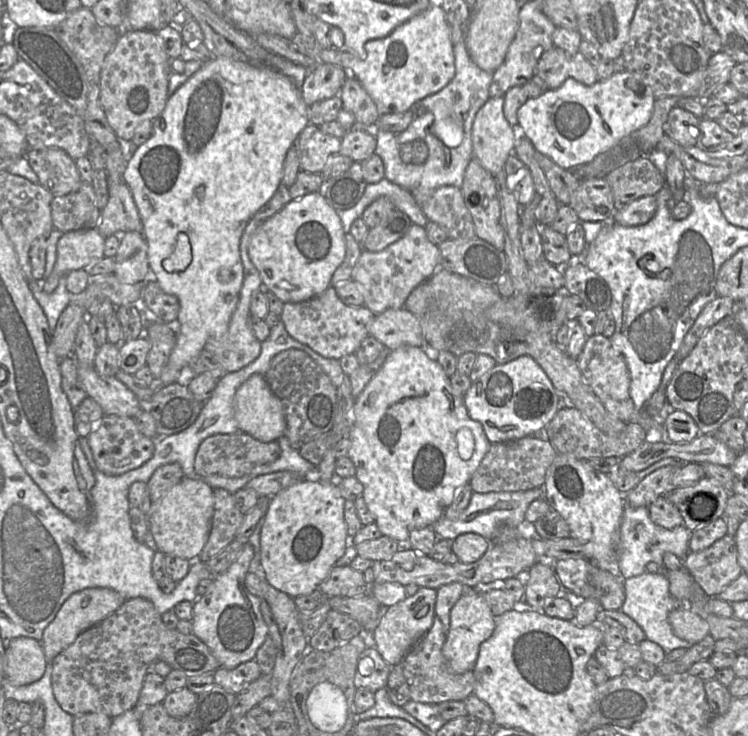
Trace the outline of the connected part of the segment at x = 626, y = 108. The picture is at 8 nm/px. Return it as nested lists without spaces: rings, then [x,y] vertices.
[[[630,71],[615,72],[611,77],[606,80],[597,81],[591,86],[586,86],[573,78],[567,78],[563,84],[556,89],[547,89],[543,94],[538,97],[529,98],[517,112],[518,127],[520,128],[520,134],[524,135],[532,143],[537,152],[547,156],[554,161],[560,167],[567,170],[574,170],[576,167],[591,162],[598,154],[603,153],[613,146],[615,146],[622,138],[628,136],[632,132],[645,126],[653,112],[654,103],[656,98],[653,96],[649,87],[646,87],[641,77],[638,74],[634,74]]]

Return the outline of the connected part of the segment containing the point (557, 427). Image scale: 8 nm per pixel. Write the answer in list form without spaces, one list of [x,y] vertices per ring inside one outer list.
[[[565,407],[556,412],[552,420],[546,425],[543,434],[550,441],[557,453],[572,454],[578,459],[595,459],[608,457],[622,458],[633,452],[646,441],[646,432],[636,422],[626,423],[626,428],[619,435],[608,435],[599,430],[577,408]]]

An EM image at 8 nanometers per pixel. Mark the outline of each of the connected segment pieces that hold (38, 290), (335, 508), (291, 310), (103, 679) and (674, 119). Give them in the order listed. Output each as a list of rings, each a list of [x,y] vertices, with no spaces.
[[[66,276],[60,277],[57,287],[51,293],[43,291],[43,281],[33,279],[28,282],[28,287],[47,318],[52,338],[52,332],[56,327],[57,321],[71,298],[71,293],[66,287]]]
[[[306,477],[272,496],[266,514],[262,520],[260,533],[260,567],[267,582],[296,598],[309,595],[329,575],[336,561],[346,550],[347,527],[344,519],[344,499],[336,482],[324,482],[317,477]]]
[[[330,286],[323,293],[298,303],[284,303],[280,320],[288,334],[296,341],[309,346],[325,358],[339,360],[355,354],[362,341],[369,336],[369,327],[375,314],[364,305],[346,305],[338,297],[335,287]]]
[[[142,597],[128,599],[101,622],[79,634],[69,647],[54,658],[53,693],[61,708],[73,717],[85,713],[103,713],[113,719],[137,705],[148,668],[157,661],[167,663],[188,678],[214,673],[220,668],[219,662],[201,639],[193,633],[183,634],[177,629],[167,628],[162,615],[150,600]]]
[[[673,107],[664,124],[664,132],[682,146],[699,145],[700,119],[691,112]]]

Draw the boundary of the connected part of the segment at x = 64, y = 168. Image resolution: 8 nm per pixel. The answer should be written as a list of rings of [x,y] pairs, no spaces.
[[[60,148],[28,149],[25,156],[39,184],[54,197],[73,193],[83,183],[75,160]]]

